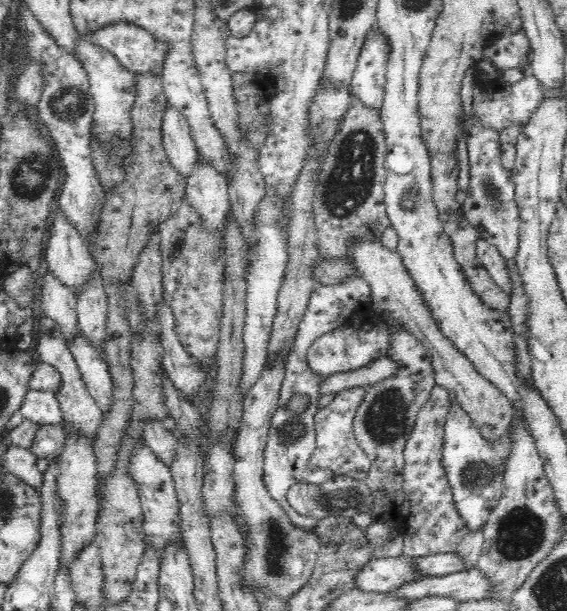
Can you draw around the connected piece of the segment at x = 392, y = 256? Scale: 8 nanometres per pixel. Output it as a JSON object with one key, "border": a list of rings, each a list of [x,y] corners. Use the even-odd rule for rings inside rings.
{"border":[[[362,237],[351,240],[349,254],[353,256],[352,263],[356,268],[357,275],[362,277],[370,285],[373,304],[375,304],[376,308],[388,313],[388,317],[396,319],[409,334],[416,336],[424,344],[426,350],[428,350],[435,372],[435,384],[442,386],[449,393],[456,395],[458,403],[464,407],[464,411],[473,419],[473,424],[488,442],[496,442],[498,438],[504,436],[506,430],[508,430],[508,426],[511,426],[511,420],[513,419],[512,402],[510,402],[510,399],[500,389],[496,388],[489,380],[486,380],[474,368],[474,365],[468,360],[467,356],[464,356],[464,354],[452,345],[452,342],[449,342],[444,337],[423,295],[417,291],[418,288],[414,279],[410,276],[408,269],[405,267],[401,255],[383,246],[380,239],[364,239]]]}

